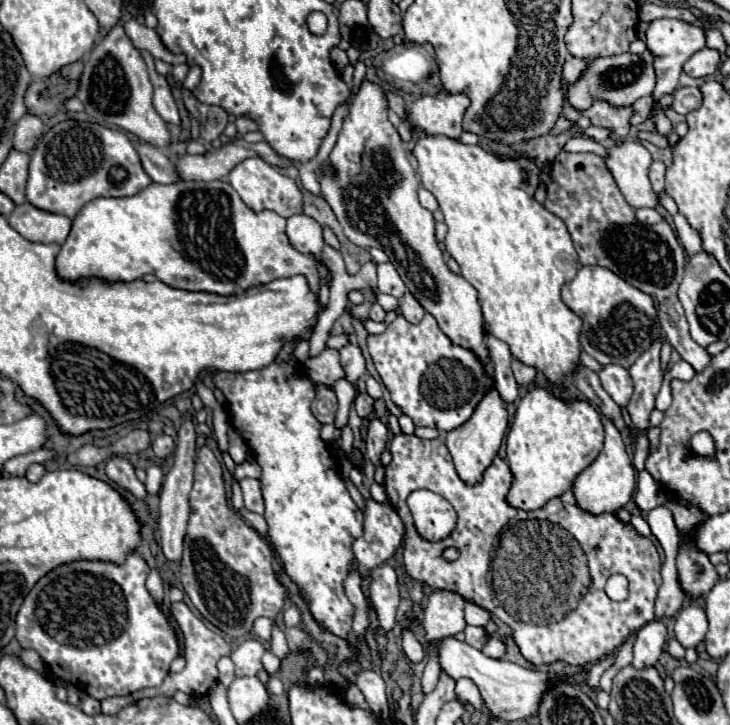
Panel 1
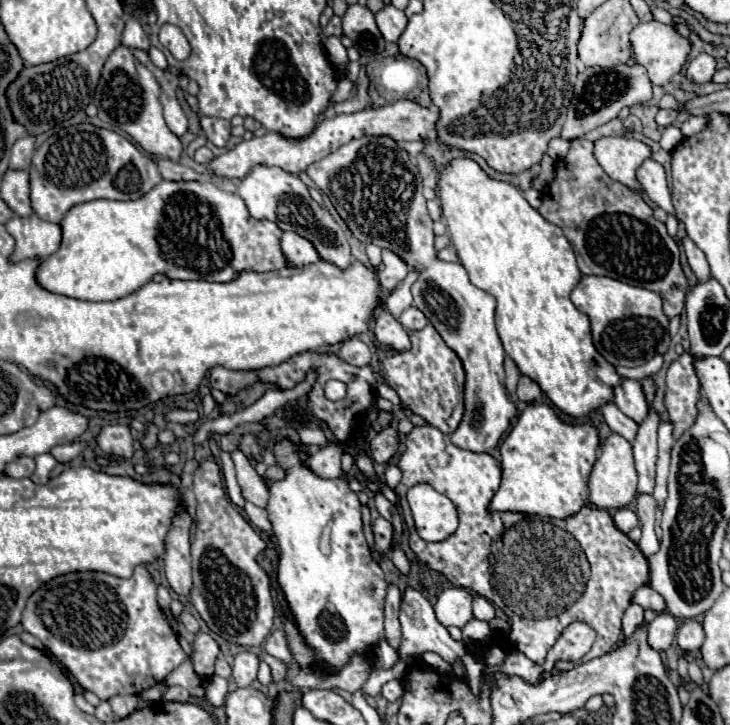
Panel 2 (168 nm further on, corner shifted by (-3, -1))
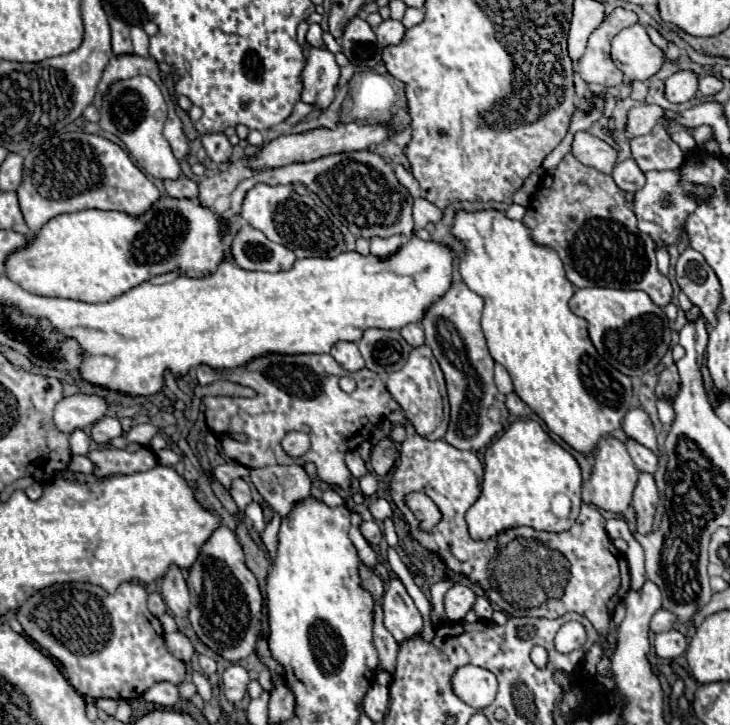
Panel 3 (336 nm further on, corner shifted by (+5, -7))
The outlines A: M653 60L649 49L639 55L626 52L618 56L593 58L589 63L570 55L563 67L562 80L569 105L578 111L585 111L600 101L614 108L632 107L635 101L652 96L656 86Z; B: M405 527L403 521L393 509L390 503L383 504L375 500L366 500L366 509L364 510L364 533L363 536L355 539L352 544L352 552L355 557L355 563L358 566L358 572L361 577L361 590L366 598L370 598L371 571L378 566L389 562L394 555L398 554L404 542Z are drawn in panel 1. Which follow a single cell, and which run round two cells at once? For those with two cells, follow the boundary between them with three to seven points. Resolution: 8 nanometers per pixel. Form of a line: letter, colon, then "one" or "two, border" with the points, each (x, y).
A: two, border (586, 63), (581, 73), (566, 90)
B: one

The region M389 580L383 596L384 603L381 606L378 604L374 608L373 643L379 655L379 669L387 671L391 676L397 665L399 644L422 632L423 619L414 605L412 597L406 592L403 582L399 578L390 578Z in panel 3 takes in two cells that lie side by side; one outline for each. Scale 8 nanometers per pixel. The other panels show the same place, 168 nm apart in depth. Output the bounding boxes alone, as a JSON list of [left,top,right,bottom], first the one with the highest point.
[[382,578,423,644],[373,604,399,676]]

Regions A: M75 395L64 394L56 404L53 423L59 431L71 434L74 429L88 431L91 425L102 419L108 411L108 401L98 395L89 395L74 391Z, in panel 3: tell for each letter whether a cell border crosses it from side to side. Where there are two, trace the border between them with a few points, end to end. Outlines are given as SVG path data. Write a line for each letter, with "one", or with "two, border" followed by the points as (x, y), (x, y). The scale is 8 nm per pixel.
A: one

